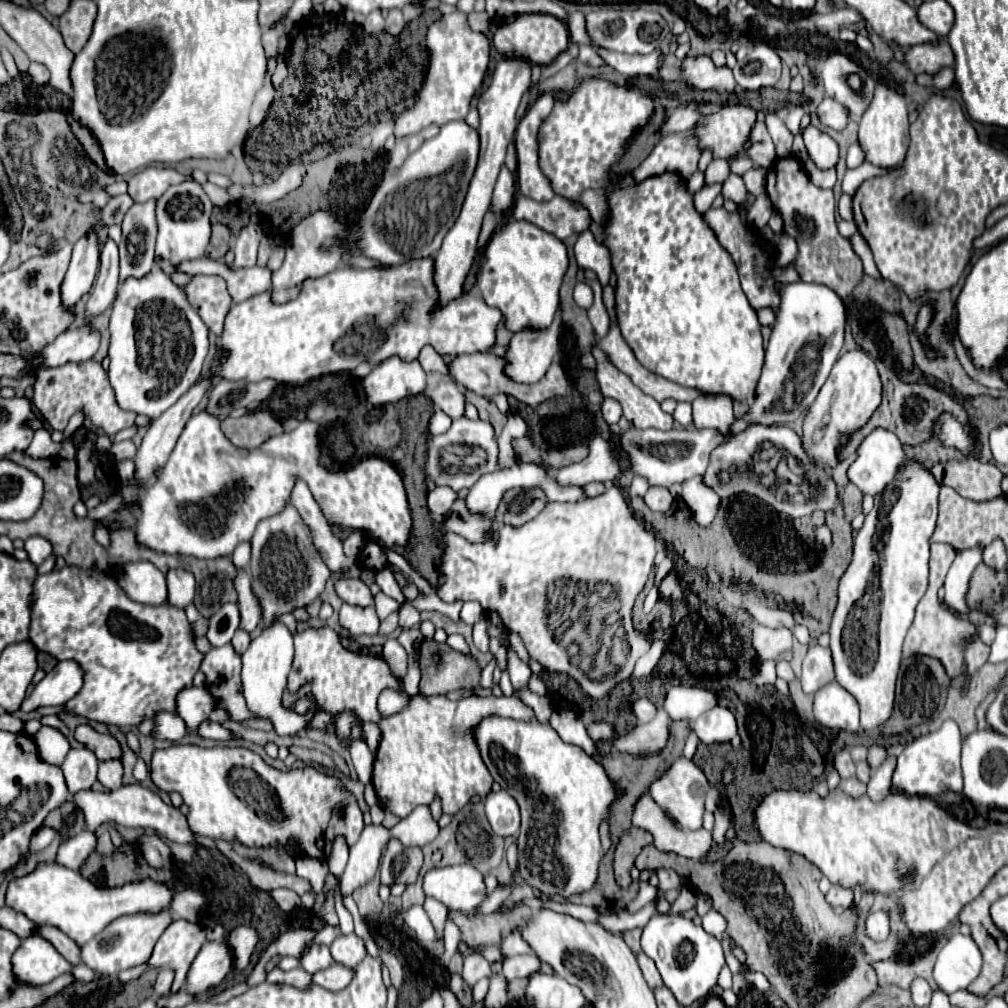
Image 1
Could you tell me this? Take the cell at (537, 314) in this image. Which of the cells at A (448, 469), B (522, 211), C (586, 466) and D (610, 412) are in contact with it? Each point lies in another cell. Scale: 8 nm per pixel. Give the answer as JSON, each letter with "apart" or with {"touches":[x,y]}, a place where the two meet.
{"A":"apart","B":{"touches":[537,226]},"C":"apart","D":"apart"}

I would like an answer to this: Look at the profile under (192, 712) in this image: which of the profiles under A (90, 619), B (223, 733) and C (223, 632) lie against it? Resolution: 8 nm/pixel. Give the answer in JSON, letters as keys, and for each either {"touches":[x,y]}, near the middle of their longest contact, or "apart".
{"A":{"touches":[177,694]},"B":{"touches":[199,725]},"C":"apart"}

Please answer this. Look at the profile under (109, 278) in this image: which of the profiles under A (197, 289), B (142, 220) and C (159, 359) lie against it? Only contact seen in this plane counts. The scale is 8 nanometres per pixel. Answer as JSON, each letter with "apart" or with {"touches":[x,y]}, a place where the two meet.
{"A":"apart","B":{"touches":[119,263]},"C":{"touches":[115,295]}}

